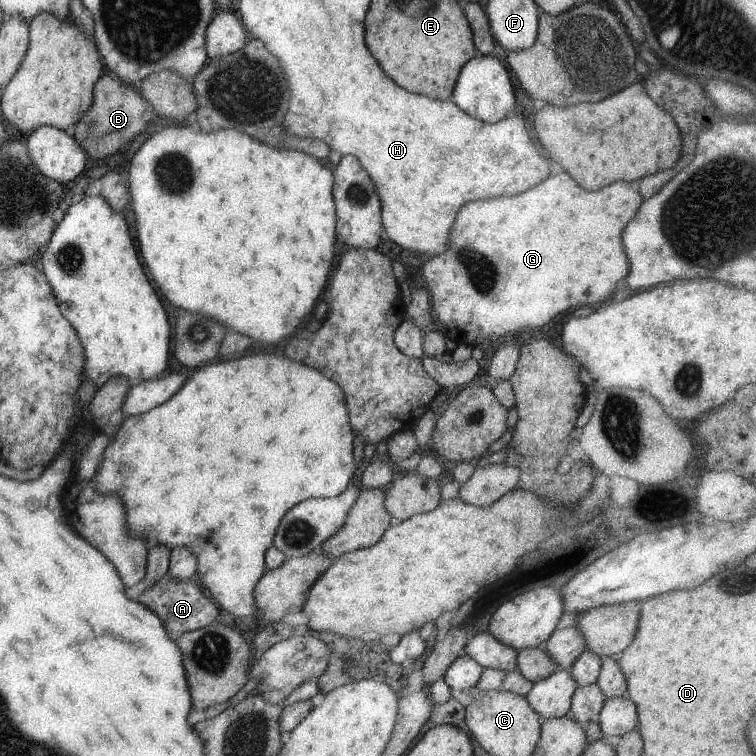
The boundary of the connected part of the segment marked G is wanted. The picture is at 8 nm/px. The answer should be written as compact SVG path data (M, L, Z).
M559 174L513 198L475 200L465 204L449 230L447 248L428 257L421 268L431 294L430 308L441 332L447 332L446 335L455 341L479 347L489 336L503 336L523 329L534 333L565 310L599 304L611 289L615 291L615 285L629 270L621 233L642 199L637 182L613 182L597 192L581 192L571 176Z

